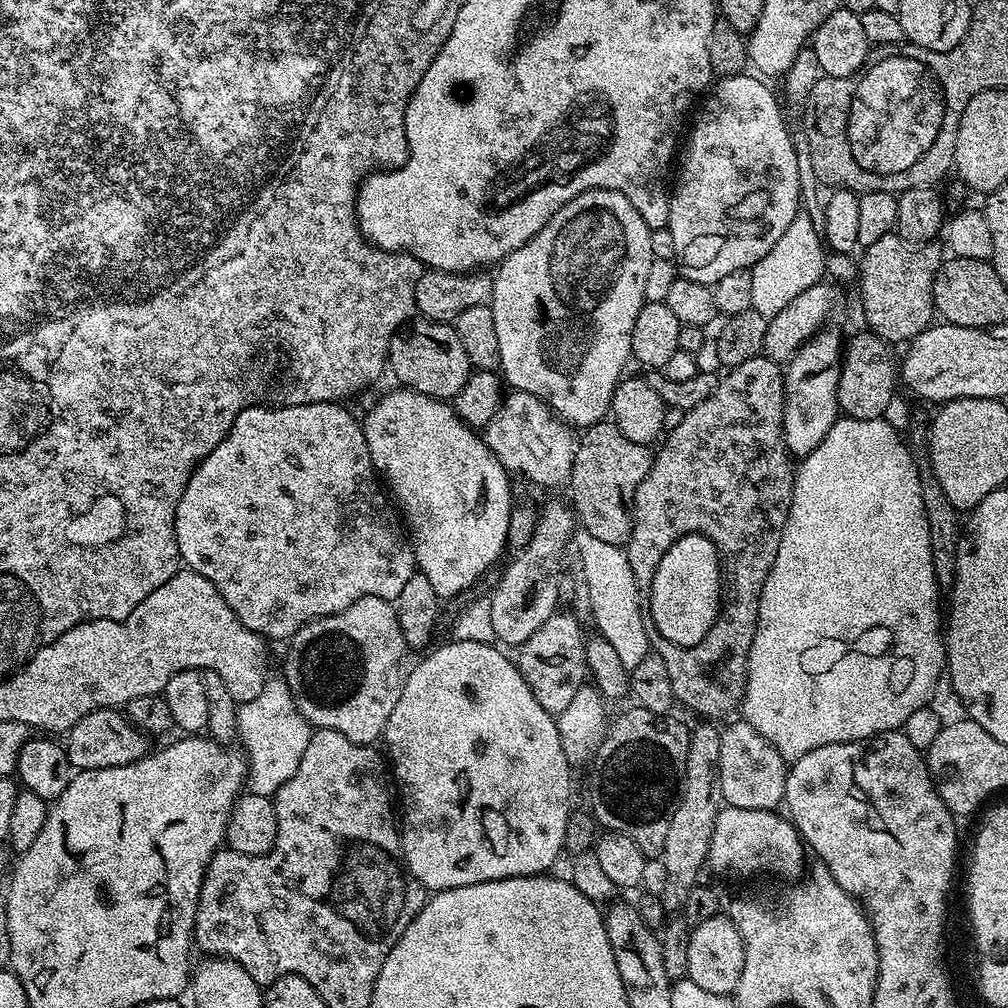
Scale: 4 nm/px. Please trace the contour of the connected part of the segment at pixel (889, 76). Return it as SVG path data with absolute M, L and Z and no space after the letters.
M862 65L854 73L854 80L852 80L854 88L852 88L852 94L850 94L850 102L848 102L848 110L846 110L846 118L848 122L844 124L844 142L848 146L848 152L850 152L850 158L852 162L858 166L858 170L870 174L872 178L894 178L894 176L900 176L902 172L908 172L912 166L918 166L918 160L932 150L932 146L938 142L938 134L944 126L944 116L946 116L946 88L942 84L942 78L936 74L934 68L867 68L866 65Z

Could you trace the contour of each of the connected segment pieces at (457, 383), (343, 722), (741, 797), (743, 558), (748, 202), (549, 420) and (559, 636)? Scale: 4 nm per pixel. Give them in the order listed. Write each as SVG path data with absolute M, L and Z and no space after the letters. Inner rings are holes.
M420 318L407 332L408 336L396 335L388 347L387 367L396 375L396 380L400 383L397 385L418 394L426 394L435 400L451 401L460 393L462 386L466 386L474 371L455 327L451 323L440 324L436 320Z
M373 596L358 598L358 602L346 610L311 620L299 628L287 641L286 648L288 653L284 656L282 679L289 686L297 710L311 727L338 730L338 734L350 738L350 742L375 745L383 737L386 722L394 706L398 706L398 698L402 698L406 678L414 664L414 660L408 657L410 649L402 638L393 601Z
M743 718L737 720L737 724L730 725L728 729L725 727L720 734L722 750L718 750L718 770L720 771L718 779L723 803L727 807L742 810L779 809L784 802L789 765L782 753L765 736L758 734L758 730L754 730L754 726L750 726L748 721Z
M761 354L750 358L750 362L742 362L742 366L727 369L720 376L720 381L714 390L714 394L710 394L710 398L706 398L706 402L702 402L690 409L689 412L684 413L682 422L678 422L678 426L671 428L667 435L663 437L662 443L655 449L652 457L650 474L646 474L646 478L642 478L642 482L632 499L632 536L628 539L624 553L626 554L626 558L630 560L630 571L634 574L634 586L638 586L638 607L639 613L644 616L642 623L646 628L648 647L651 651L657 652L662 658L662 662L666 662L666 671L670 674L670 686L674 686L674 694L677 701L681 705L684 703L690 711L697 712L700 718L724 716L727 712L734 711L735 708L737 711L744 699L744 687L746 686L746 678L748 677L748 655L750 654L750 646L754 642L754 634L758 626L758 606L762 598L762 586L766 586L766 578L774 566L774 558L778 558L778 542L782 542L782 534L788 521L788 511L790 510L792 491L794 490L794 482L796 481L794 460L784 441L784 402L784 368L781 365L775 364L770 357ZM694 534L704 535L717 548L717 554L720 558L723 593L720 602L720 612L717 614L713 625L710 626L709 633L697 645L683 648L680 645L675 645L674 642L667 641L658 632L658 628L654 624L654 618L650 616L651 583L654 582L655 570L658 568L662 556L684 535Z
M748 75L717 79L711 91L703 97L704 105L702 100L700 113L699 108L695 113L696 121L688 136L688 149L684 152L680 173L677 176L675 173L670 188L667 228L670 234L674 234L675 263L679 275L690 282L711 286L725 274L734 274L734 270L751 269L762 255L761 249L756 249L756 208L770 207L772 196L796 196L800 192L802 160L796 157L792 136L780 113L780 104L775 94L763 84L763 79Z
M512 390L505 395L496 417L483 429L482 439L513 477L525 476L532 484L552 488L555 484L569 483L578 443L572 432L573 429L548 407L545 400Z
M557 610L550 618L546 618L546 622L542 622L542 626L538 626L538 630L534 630L534 634L530 634L530 638L526 638L524 644L519 645L520 673L526 686L530 686L534 698L538 698L538 706L542 706L542 710L553 714L566 710L566 706L574 702L574 694L585 687L584 676L586 680L588 672L585 643L586 636L580 633L579 622L570 613Z

